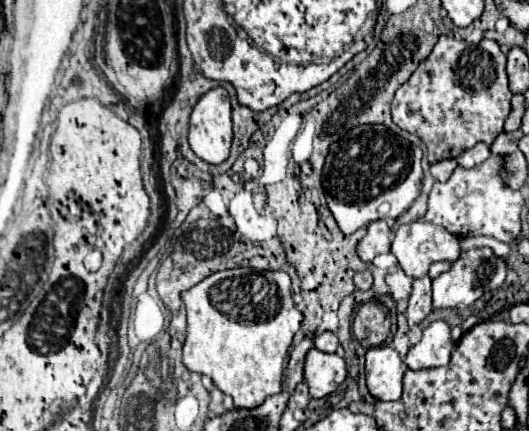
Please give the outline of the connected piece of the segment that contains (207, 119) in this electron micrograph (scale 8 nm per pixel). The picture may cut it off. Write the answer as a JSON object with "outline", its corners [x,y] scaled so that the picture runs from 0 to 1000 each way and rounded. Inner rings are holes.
{"outline":[[[403,204],[380,223],[372,246],[361,260],[361,292],[357,292],[357,339],[361,348],[391,381],[418,381],[429,371],[437,348],[440,302],[437,302],[437,241],[425,204]]]}

